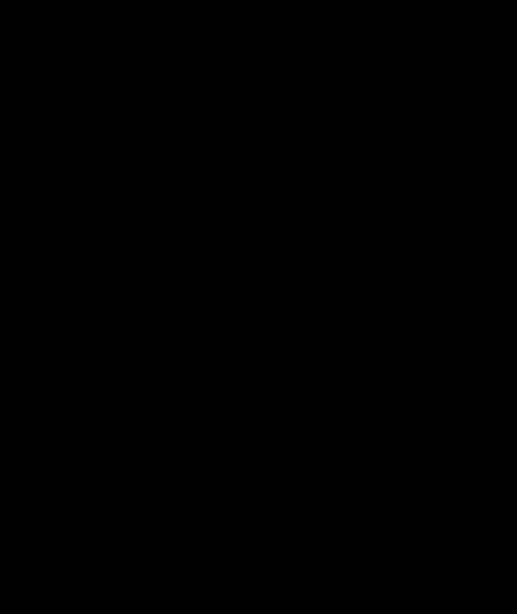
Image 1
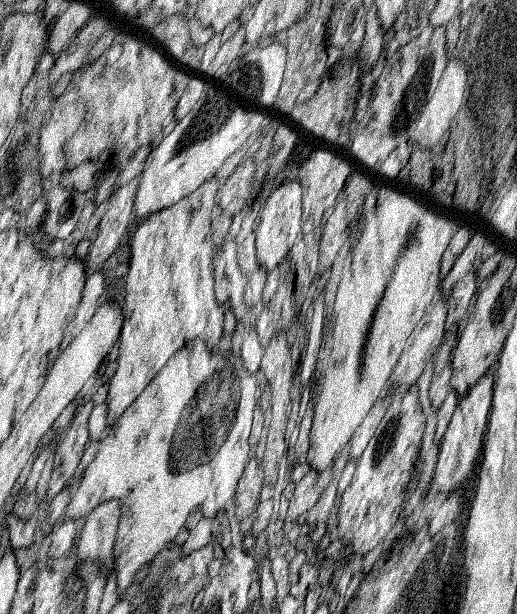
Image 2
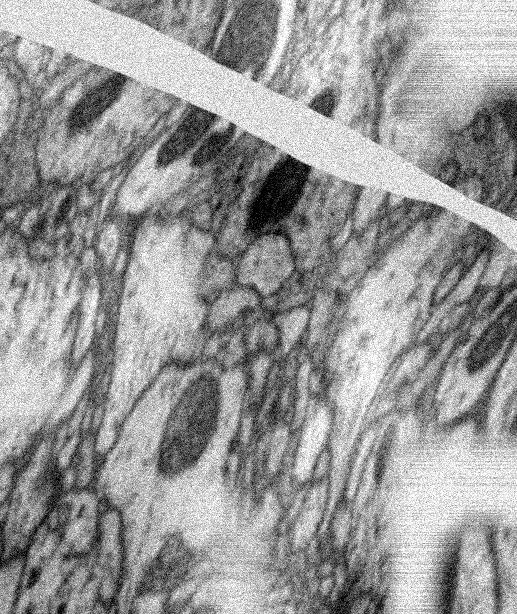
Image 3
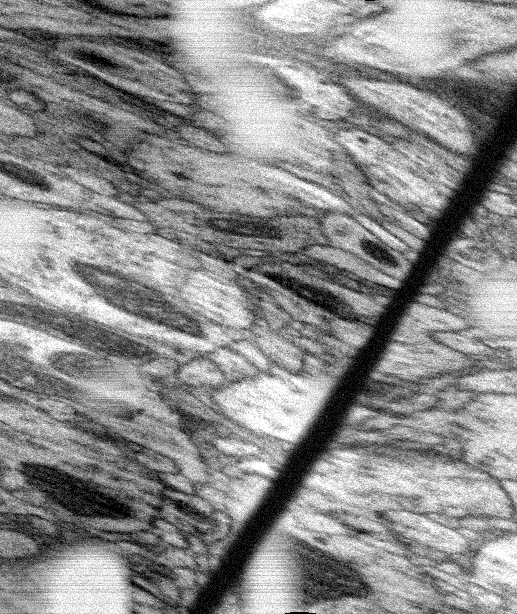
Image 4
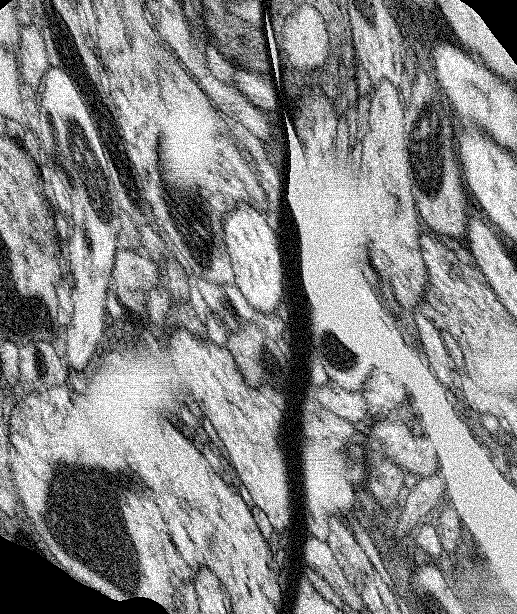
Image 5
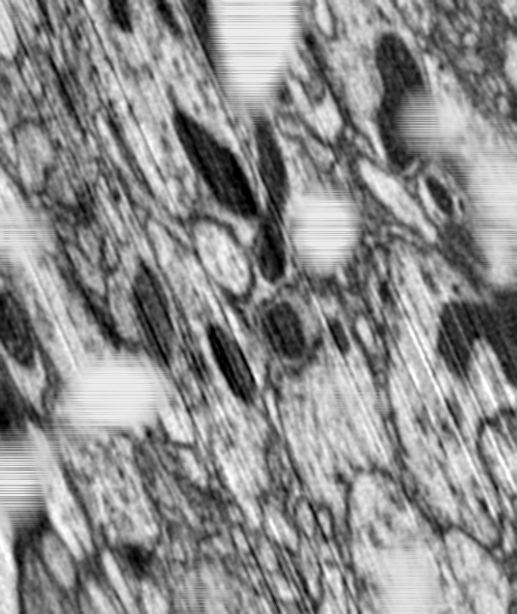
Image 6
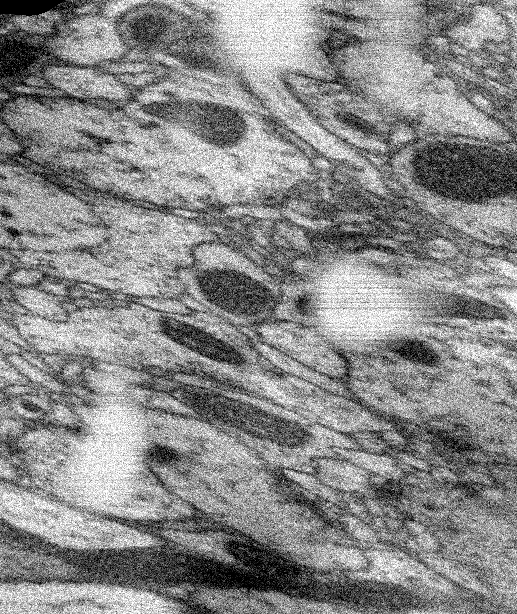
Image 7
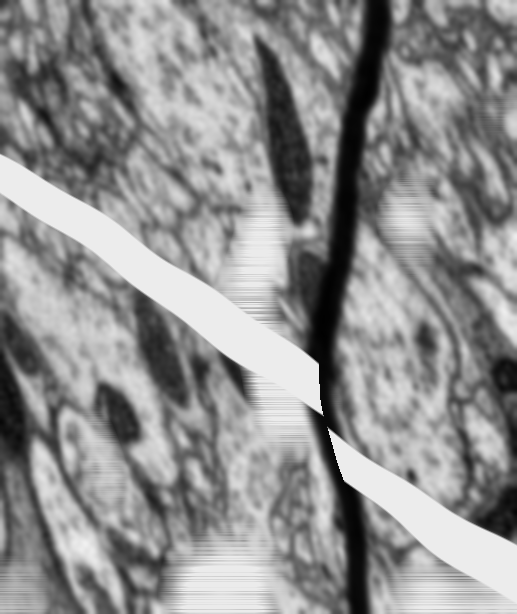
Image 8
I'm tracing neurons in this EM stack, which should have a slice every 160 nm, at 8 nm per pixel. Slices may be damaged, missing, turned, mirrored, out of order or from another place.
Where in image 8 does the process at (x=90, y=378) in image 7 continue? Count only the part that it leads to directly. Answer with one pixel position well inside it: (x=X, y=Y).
(x=198, y=477)

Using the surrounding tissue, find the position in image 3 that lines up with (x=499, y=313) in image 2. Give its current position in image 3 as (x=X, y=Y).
(x=483, y=346)

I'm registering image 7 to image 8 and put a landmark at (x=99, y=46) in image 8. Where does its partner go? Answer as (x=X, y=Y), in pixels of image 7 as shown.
(x=516, y=465)

